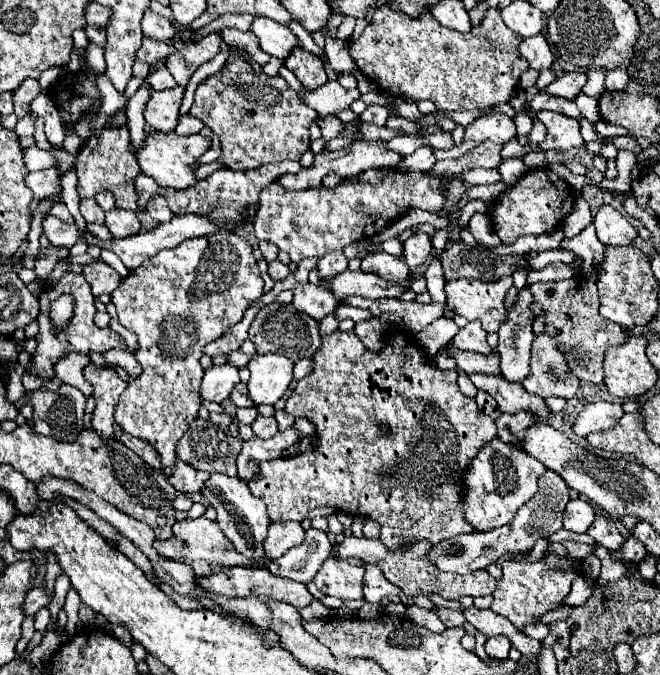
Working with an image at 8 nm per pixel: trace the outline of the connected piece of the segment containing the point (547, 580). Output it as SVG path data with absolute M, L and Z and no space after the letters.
M571 559L571 569L567 573L559 573L551 567L545 565L545 561L537 561L537 563L517 563L517 561L505 561L503 563L503 575L497 581L497 587L493 591L495 601L491 603L491 609L503 617L507 617L517 629L521 629L523 625L535 625L537 617L545 615L547 611L553 609L553 605L561 603L569 591L571 591L571 583L579 573L579 561Z

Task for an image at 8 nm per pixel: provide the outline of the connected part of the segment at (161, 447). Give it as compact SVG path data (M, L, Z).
M219 231L207 237L185 239L173 249L163 249L157 255L145 259L137 269L121 281L121 285L111 293L111 301L117 307L117 319L123 327L131 329L139 337L137 361L143 373L137 379L129 379L125 393L119 399L115 421L133 437L147 439L161 455L163 473L173 475L175 467L175 445L177 439L187 431L189 423L197 417L199 385L203 379L203 367L199 363L203 347L219 339L227 329L239 323L247 307L263 295L263 279L253 257L253 247L239 235L229 231Z

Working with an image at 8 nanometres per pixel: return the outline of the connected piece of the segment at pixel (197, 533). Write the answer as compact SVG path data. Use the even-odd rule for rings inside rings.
M199 517L199 519L183 519L173 525L173 535L169 539L157 539L153 543L157 553L165 559L185 563L193 567L197 575L209 575L215 571L221 571L221 567L233 567L233 565L247 565L247 559L239 555L233 545L227 541L227 537L221 533L219 525L211 519Z

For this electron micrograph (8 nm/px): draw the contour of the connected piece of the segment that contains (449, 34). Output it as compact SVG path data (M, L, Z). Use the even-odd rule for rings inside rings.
M383 5L375 11L373 21L365 27L363 35L349 49L351 59L363 71L363 75L375 81L393 97L409 97L413 101L433 99L439 111L477 111L487 109L495 103L507 103L509 97L517 91L519 77L529 67L527 61L519 55L521 41L523 39L519 39L513 31L509 31L509 27L505 27L497 9L489 9L479 27L473 27L469 33L459 33L441 27L431 13L413 19Z

